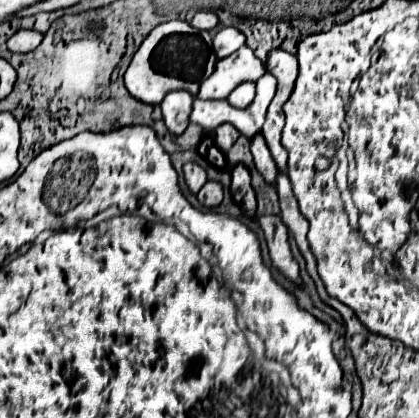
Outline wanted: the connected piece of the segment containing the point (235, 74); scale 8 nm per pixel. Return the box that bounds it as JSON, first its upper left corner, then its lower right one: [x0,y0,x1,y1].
[198,45,264,101]

